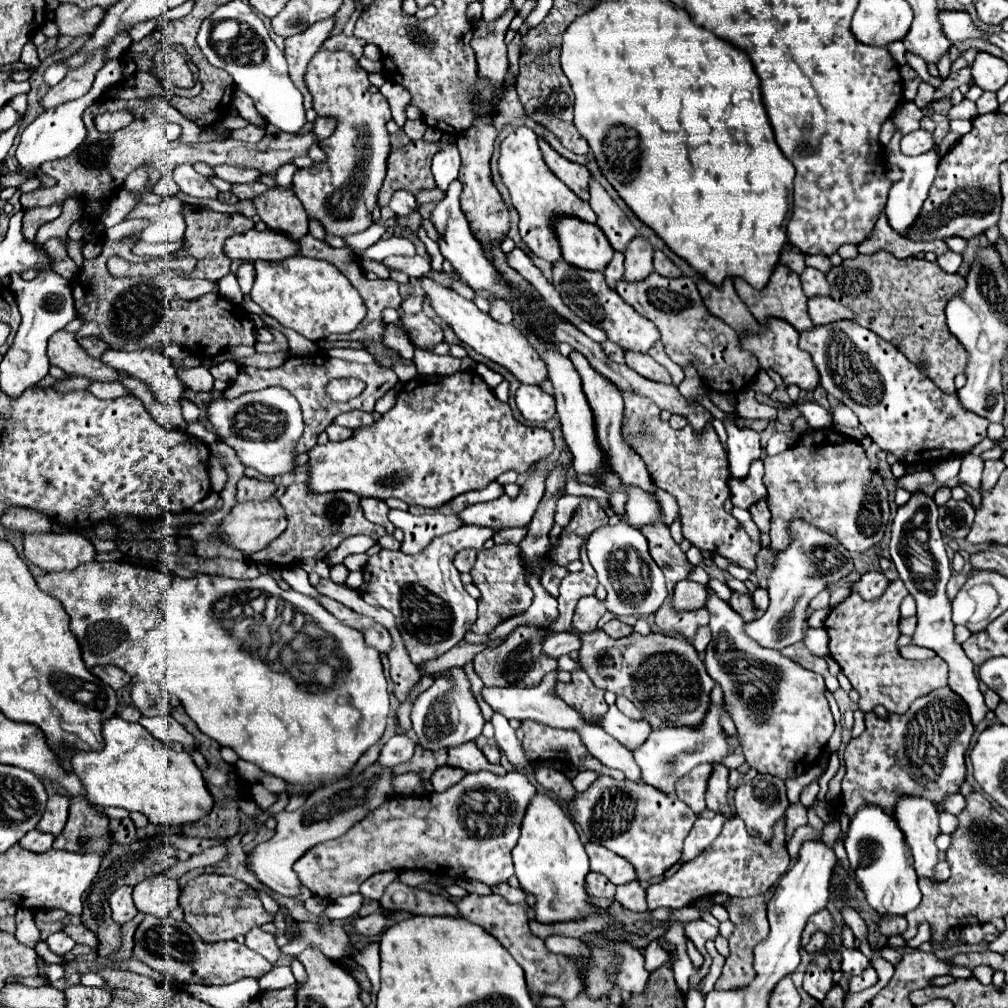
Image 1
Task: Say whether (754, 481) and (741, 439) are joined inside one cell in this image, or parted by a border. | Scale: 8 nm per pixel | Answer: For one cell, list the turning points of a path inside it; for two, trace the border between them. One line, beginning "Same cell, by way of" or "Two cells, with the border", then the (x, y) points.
Two cells, with the border (730, 477), (736, 479), (743, 479), (744, 477), (747, 477), (751, 464), (755, 460), (761, 459)

